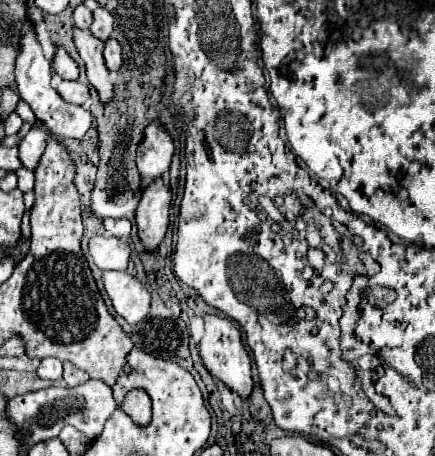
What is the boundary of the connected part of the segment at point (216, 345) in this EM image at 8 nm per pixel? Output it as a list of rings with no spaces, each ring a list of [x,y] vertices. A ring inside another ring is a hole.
[[[205,315],[205,335],[199,343],[199,353],[203,357],[205,367],[227,387],[237,391],[241,397],[249,397],[253,389],[253,379],[251,379],[251,359],[241,343],[241,333],[239,329],[225,317],[219,315]]]

